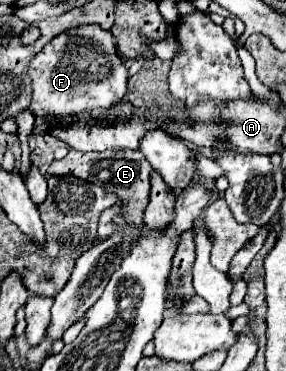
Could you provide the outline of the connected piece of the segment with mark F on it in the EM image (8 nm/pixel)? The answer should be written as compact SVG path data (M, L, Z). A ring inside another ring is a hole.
M80 25L78 29L70 29L70 33L60 33L42 51L38 51L30 59L30 81L32 81L32 101L28 105L30 113L34 115L34 129L30 137L46 135L58 129L66 117L82 117L82 113L90 113L90 117L98 117L106 109L126 101L128 93L128 67L126 59L118 53L114 45L114 37L110 31L98 29L98 25Z

